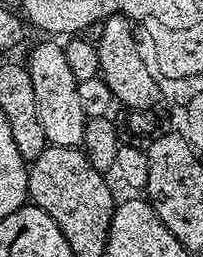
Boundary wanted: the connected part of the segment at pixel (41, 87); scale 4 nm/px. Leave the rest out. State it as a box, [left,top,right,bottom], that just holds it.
[25,40,87,148]

